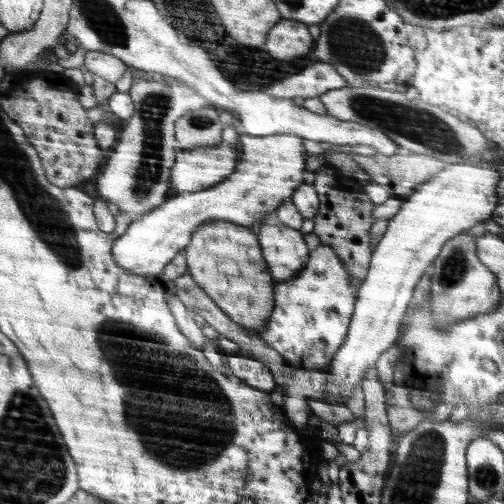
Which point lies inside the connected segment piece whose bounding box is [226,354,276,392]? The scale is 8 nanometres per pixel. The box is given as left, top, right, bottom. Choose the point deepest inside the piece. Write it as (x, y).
(249, 370)

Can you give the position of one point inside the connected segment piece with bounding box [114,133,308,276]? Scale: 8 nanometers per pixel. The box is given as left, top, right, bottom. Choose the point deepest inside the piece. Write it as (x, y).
(271, 167)

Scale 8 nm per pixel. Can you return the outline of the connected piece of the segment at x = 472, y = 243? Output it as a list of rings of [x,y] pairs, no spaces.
[[[468,231],[458,233],[442,248],[432,265],[432,313],[436,325],[446,327],[462,322],[476,314],[487,314],[496,309],[500,302],[499,281],[478,257],[477,239]]]

